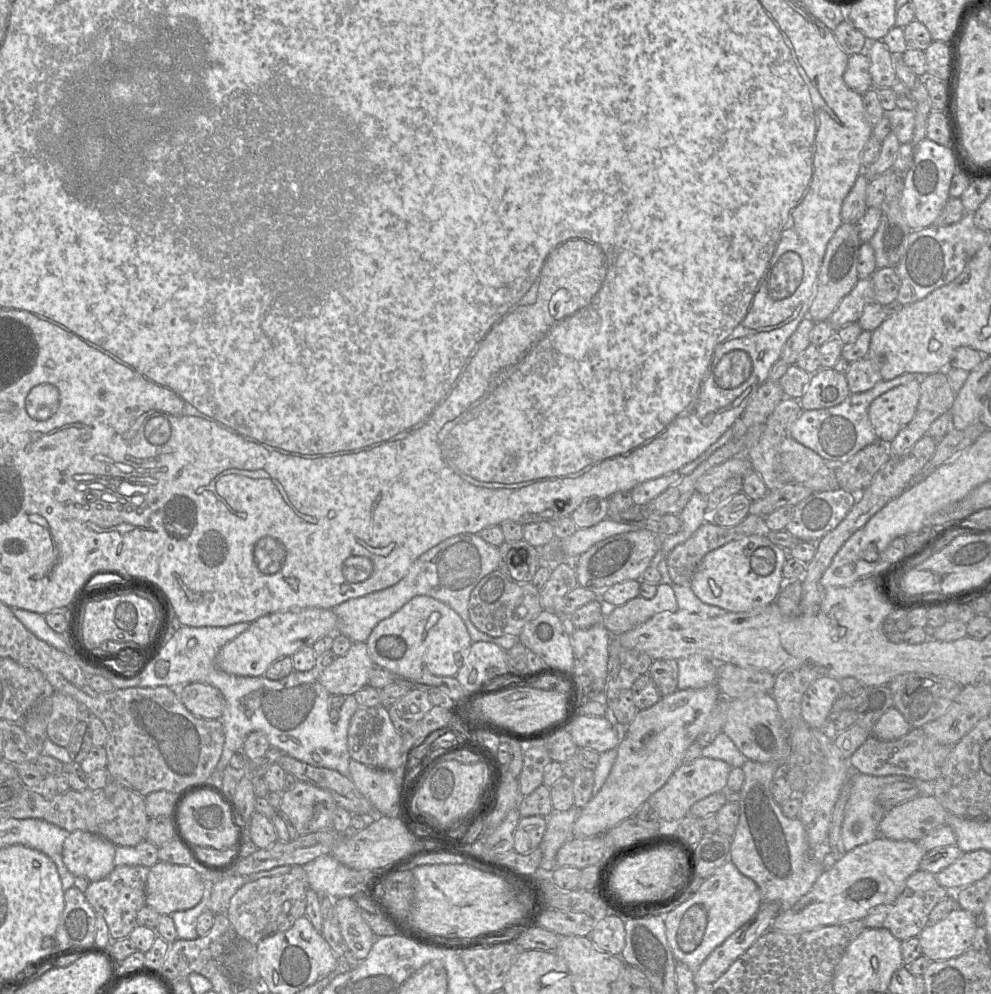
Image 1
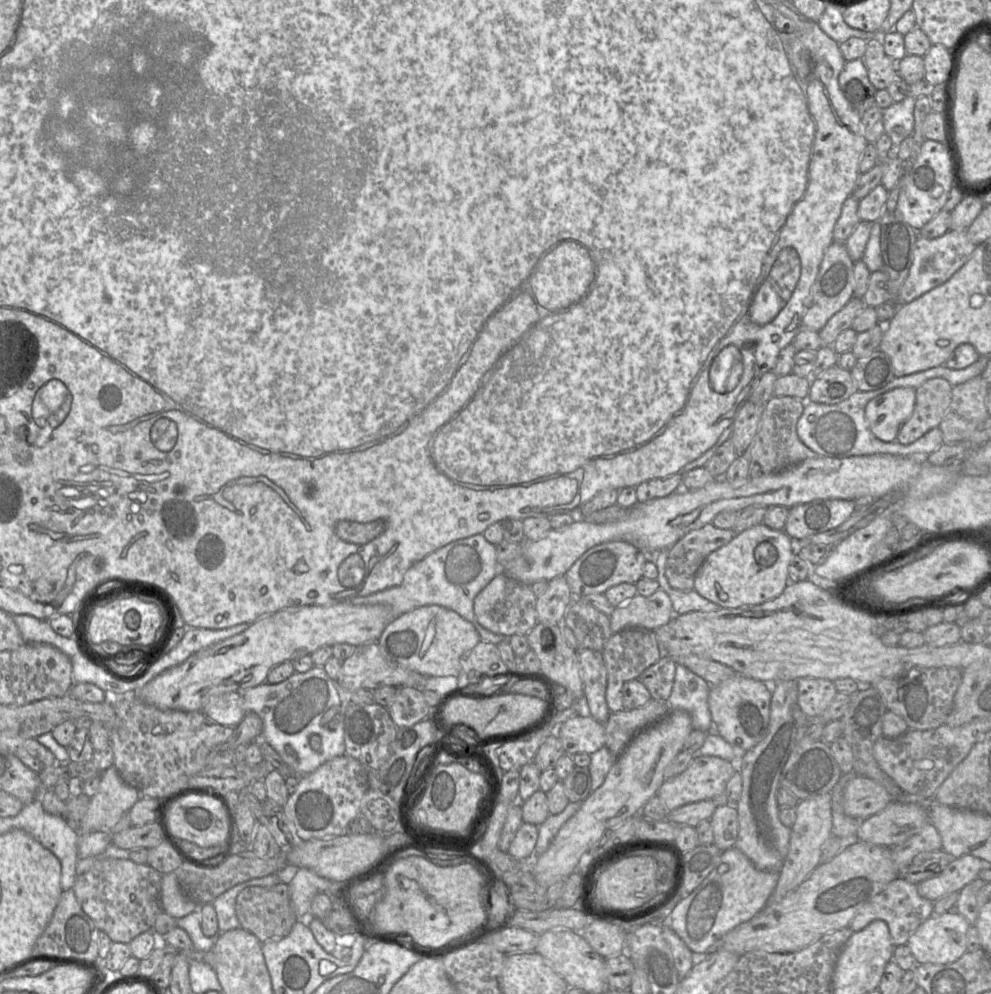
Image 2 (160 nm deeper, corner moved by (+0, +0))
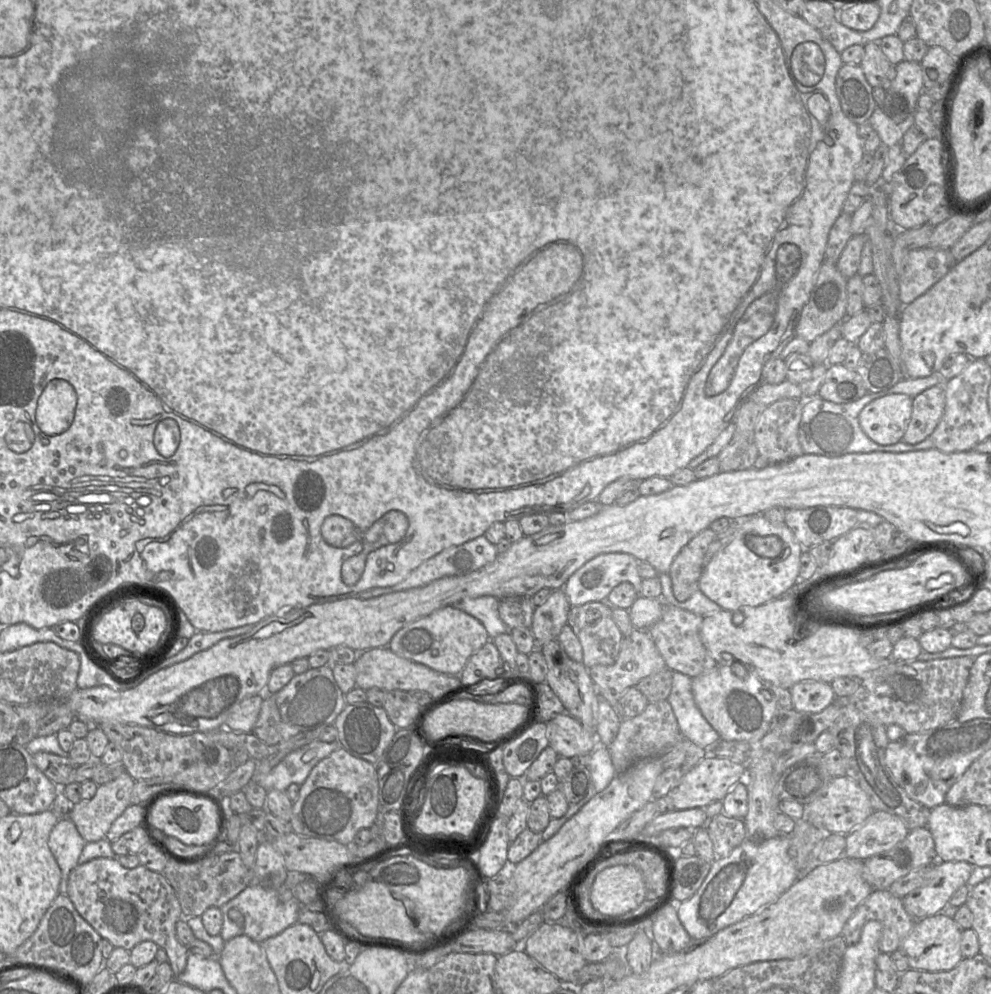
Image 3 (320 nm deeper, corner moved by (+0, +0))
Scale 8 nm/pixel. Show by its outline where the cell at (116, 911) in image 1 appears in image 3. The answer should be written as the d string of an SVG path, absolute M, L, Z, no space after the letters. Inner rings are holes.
M95 858L84 864L78 864L68 878L67 895L78 913L114 947L122 947L130 951L143 941L153 941L163 948L168 956L174 978L186 968L188 948L176 936L176 923L182 916L182 909L174 889L162 873L149 870L143 865L125 868L115 859Z

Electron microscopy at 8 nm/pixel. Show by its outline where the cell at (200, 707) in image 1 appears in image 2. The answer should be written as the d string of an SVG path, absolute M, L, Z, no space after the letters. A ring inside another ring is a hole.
M239 692L212 696L201 711L218 724L230 727L237 726L245 716L243 698Z

